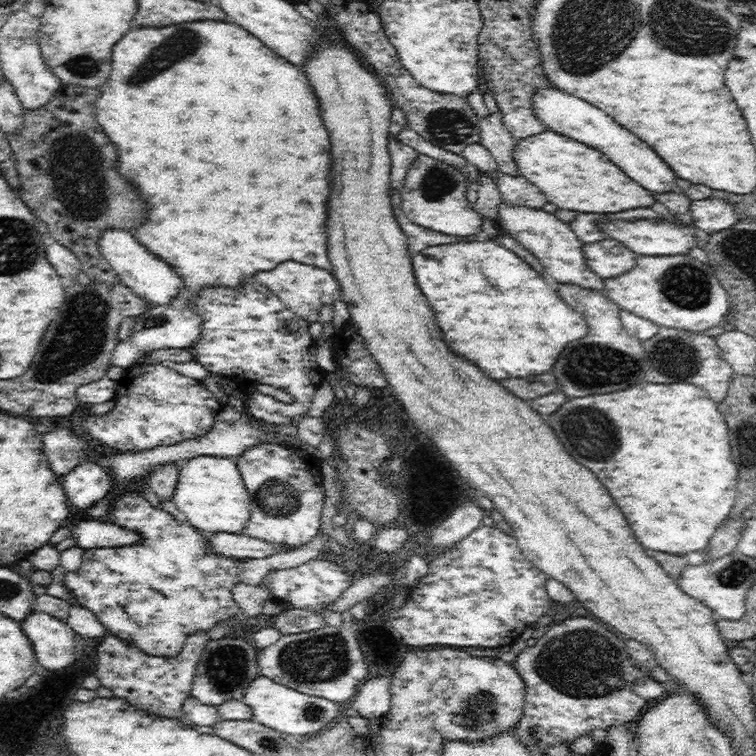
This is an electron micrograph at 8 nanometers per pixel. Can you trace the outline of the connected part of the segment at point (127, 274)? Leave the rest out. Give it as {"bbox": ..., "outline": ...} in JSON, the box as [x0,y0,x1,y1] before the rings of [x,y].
{"bbox":[98,228,184,304],"outline":[[[108,228],[98,238],[98,248],[108,264],[116,271],[117,278],[150,304],[171,304],[180,294],[184,281],[176,269],[149,252],[131,231]]]}

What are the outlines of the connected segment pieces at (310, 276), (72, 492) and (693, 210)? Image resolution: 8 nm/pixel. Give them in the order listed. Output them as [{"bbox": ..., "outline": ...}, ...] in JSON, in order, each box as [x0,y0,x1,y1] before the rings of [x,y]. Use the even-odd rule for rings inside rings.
[{"bbox":[255,261,341,325],"outline":[[[286,261],[272,270],[260,271],[260,274],[256,274],[255,279],[266,288],[270,288],[291,312],[301,316],[310,325],[318,321],[318,312],[322,306],[332,305],[333,302],[341,299],[340,285],[337,284],[336,277],[330,272],[330,269],[298,264],[296,261]]]},{"bbox":[63,461,111,511],"outline":[[[89,461],[76,466],[63,481],[67,500],[83,511],[107,497],[111,486],[111,479],[103,468]]]},{"bbox":[688,197,739,237],"outline":[[[718,197],[691,200],[688,217],[705,237],[734,226],[739,221],[734,207],[726,199]]]}]

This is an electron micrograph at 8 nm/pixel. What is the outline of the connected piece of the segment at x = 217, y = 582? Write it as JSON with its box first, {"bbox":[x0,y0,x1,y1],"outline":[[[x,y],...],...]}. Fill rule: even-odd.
{"bbox":[65,490,250,658],"outline":[[[124,490],[108,510],[110,523],[140,534],[140,544],[84,549],[82,564],[76,572],[67,571],[65,585],[76,602],[90,609],[105,626],[107,633],[131,640],[134,647],[155,657],[174,658],[182,650],[187,634],[209,631],[216,624],[232,617],[234,630],[249,626],[250,620],[241,614],[234,601],[233,588],[239,582],[237,566],[242,558],[218,556],[207,546],[207,534],[200,534],[188,522],[180,522],[160,507],[154,507],[138,490]]]}

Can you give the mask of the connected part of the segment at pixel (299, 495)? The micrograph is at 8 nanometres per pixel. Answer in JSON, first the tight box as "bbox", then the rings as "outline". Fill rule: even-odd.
{"bbox":[236,442,325,551],"outline":[[[264,442],[244,449],[244,452],[241,452],[236,458],[236,463],[244,478],[252,514],[243,534],[266,542],[273,542],[273,544],[285,544],[288,551],[290,548],[300,548],[315,538],[321,528],[320,514],[322,514],[322,506],[325,503],[325,491],[320,475],[322,462],[316,455],[308,454],[294,446]]]}

